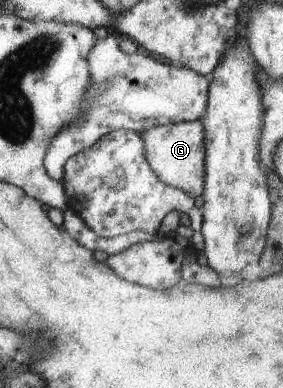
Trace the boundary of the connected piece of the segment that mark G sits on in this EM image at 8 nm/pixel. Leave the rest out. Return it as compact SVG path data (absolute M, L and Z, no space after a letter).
M198 120L147 128L141 133L146 161L159 180L191 198L202 196L205 187L206 130Z

